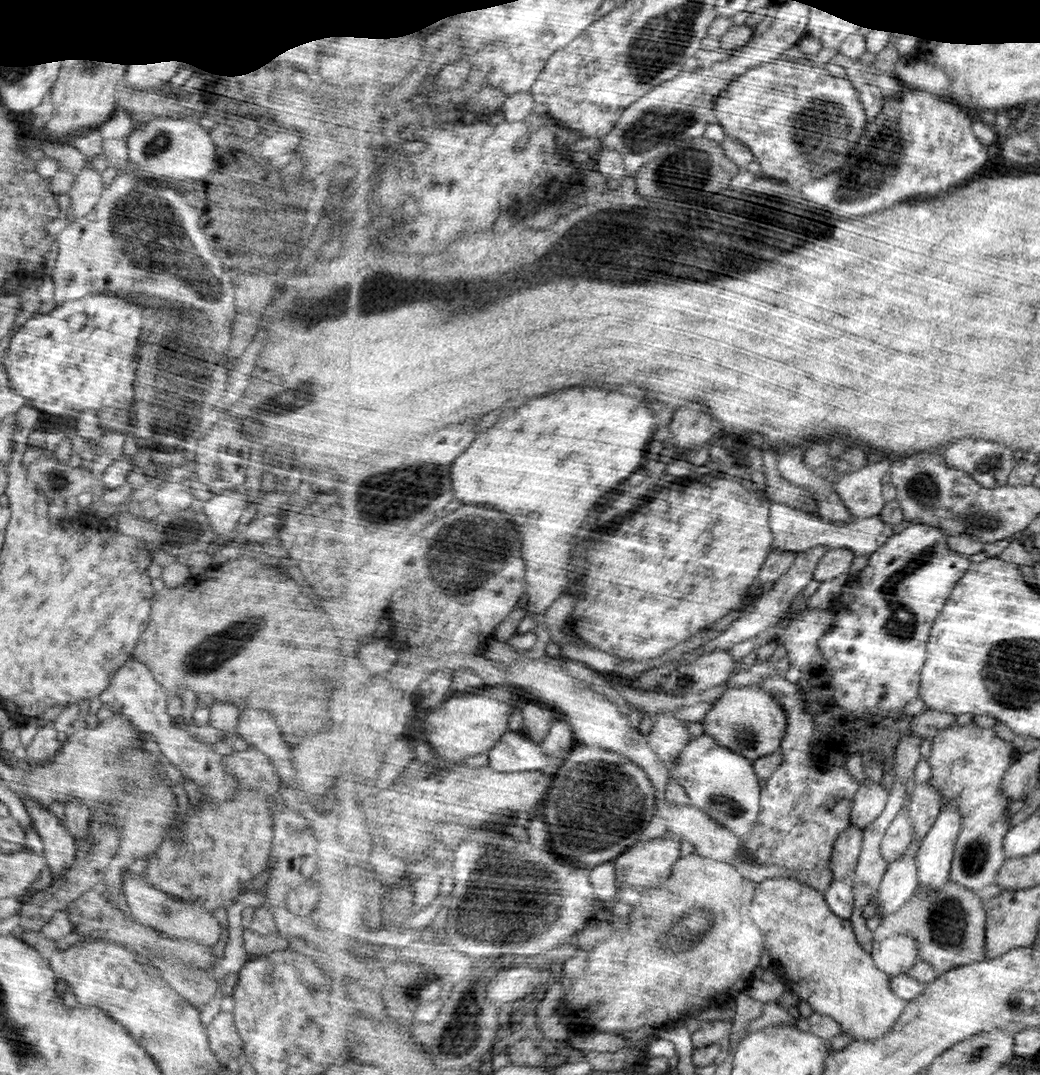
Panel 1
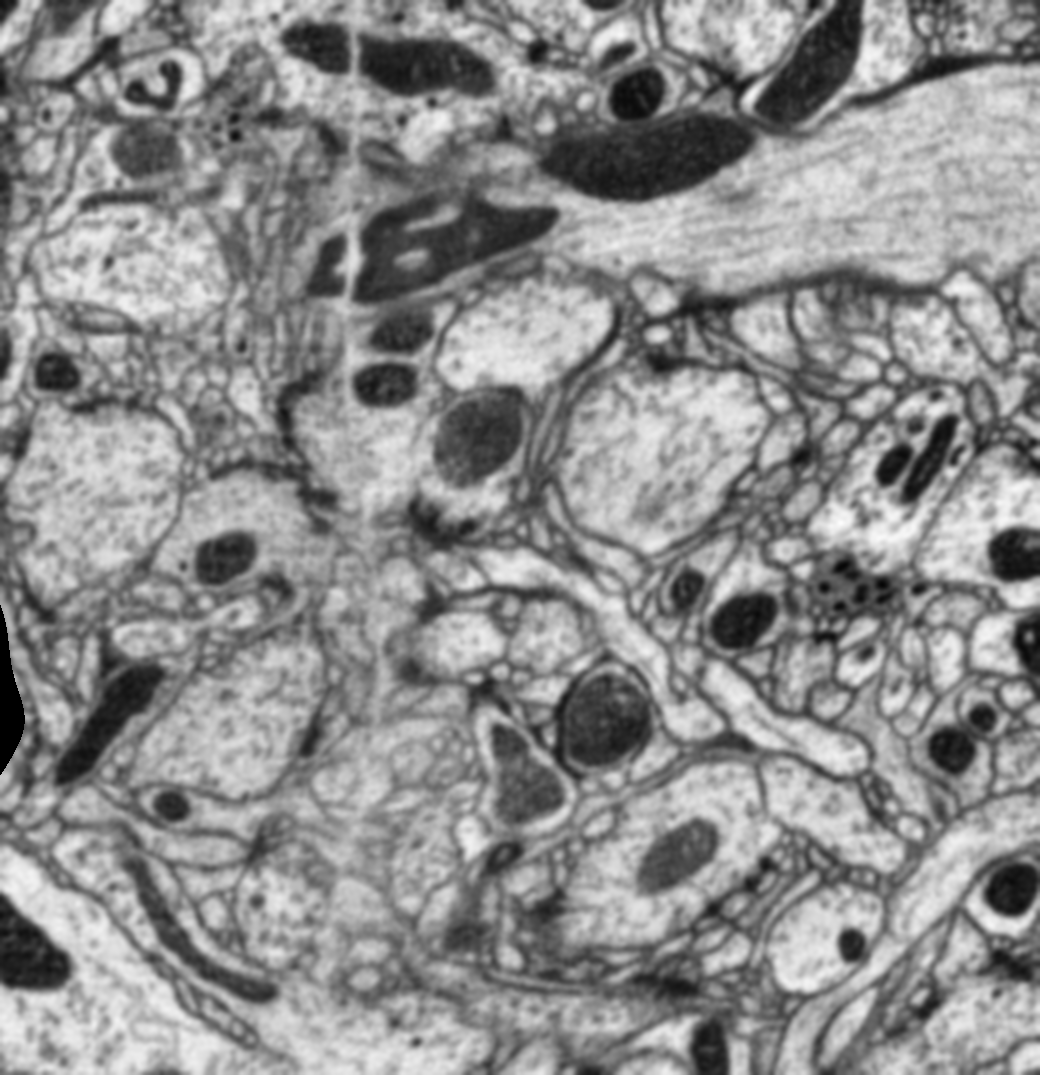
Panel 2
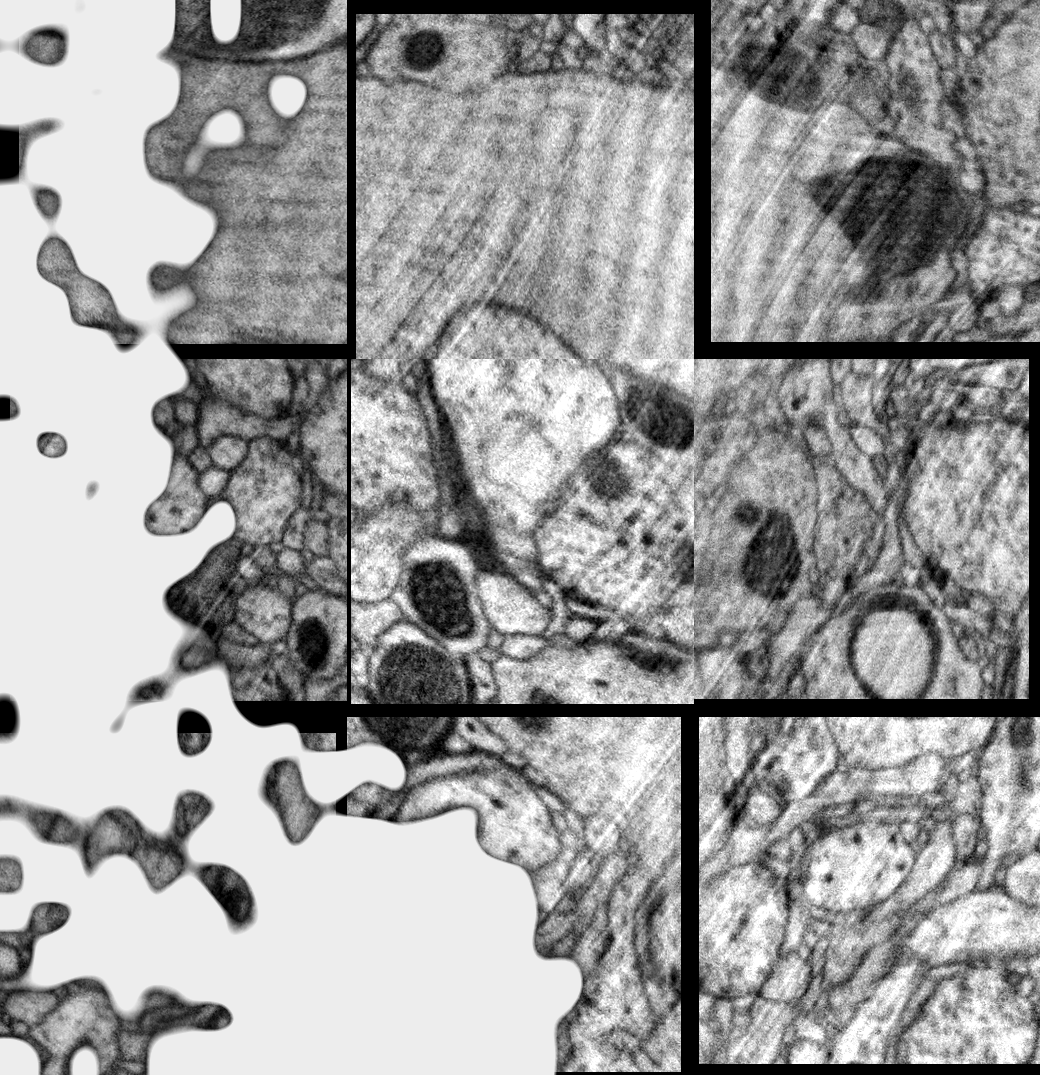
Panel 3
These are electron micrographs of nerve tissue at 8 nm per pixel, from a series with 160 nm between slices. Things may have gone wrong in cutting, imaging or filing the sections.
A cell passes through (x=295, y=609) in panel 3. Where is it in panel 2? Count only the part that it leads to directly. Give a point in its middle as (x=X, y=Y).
(x=838, y=755)

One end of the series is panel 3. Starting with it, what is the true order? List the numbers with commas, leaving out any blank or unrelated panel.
3, 1, 2

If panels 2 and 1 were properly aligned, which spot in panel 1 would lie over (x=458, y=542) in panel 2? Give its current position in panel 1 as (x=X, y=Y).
(x=444, y=635)

